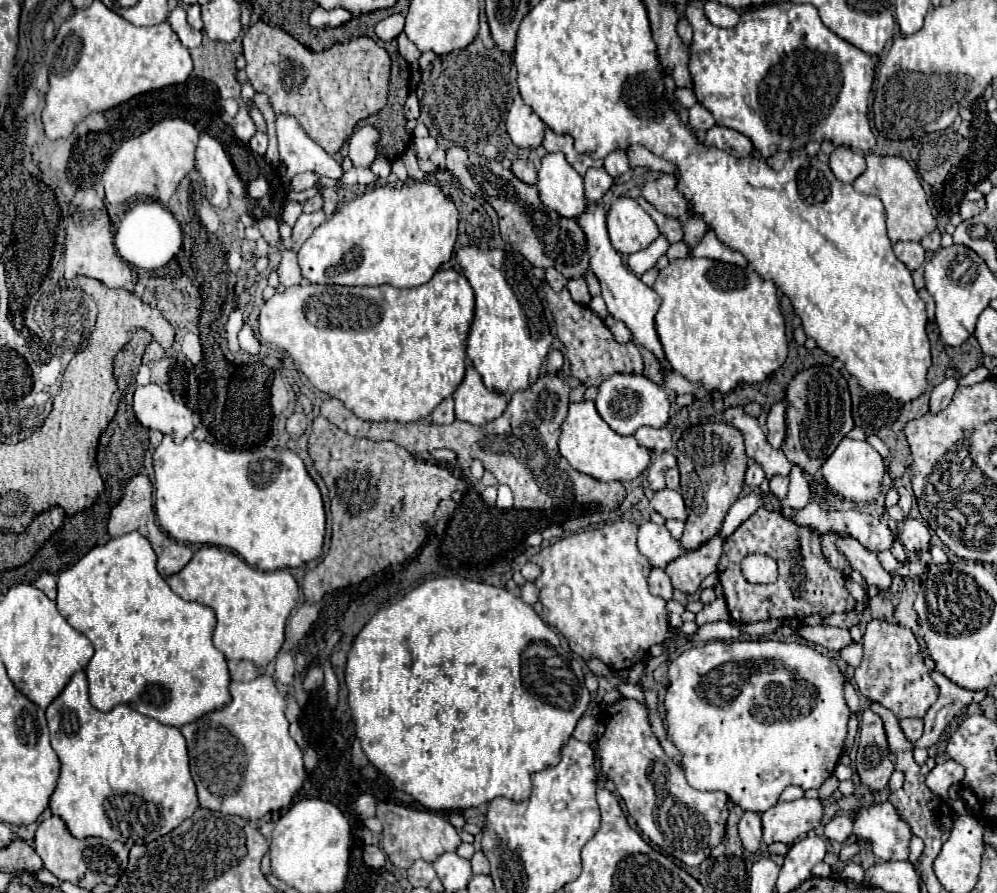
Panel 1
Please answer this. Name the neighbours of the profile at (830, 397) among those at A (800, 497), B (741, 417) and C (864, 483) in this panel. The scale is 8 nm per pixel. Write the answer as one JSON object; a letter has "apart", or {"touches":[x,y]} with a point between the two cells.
{"A":{"touches":[801,469]},"B":{"touches":[786,457]},"C":{"touches":[831,454]}}

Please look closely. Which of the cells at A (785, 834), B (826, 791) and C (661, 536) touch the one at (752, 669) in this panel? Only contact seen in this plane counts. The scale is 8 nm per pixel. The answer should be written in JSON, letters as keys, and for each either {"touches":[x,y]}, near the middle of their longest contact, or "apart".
{"A":{"touches":[769,808]},"B":{"touches":[825,780]},"C":"apart"}

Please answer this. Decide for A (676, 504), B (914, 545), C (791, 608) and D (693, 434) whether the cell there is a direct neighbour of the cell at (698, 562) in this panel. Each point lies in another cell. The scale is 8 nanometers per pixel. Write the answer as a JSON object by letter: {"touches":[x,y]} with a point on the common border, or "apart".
{"A":"apart","B":"apart","C":{"touches":[721,556]},"D":{"touches":[702,545]}}

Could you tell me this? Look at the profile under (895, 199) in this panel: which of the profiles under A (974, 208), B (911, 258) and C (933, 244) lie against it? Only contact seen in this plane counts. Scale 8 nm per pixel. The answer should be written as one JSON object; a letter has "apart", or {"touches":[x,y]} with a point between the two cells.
{"A":"apart","B":{"touches":[907,240]},"C":{"touches":[927,234]}}

